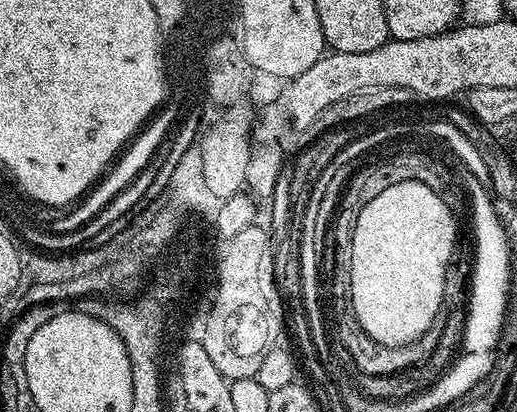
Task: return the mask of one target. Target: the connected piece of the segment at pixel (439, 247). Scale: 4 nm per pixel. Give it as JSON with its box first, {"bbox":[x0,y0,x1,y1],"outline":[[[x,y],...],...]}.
{"bbox":[355,180,455,343],"outline":[[[393,180],[387,183],[387,193],[379,196],[379,201],[371,201],[363,213],[362,219],[357,219],[357,231],[355,233],[355,311],[359,312],[359,317],[363,317],[363,325],[366,329],[371,329],[374,337],[379,337],[379,341],[393,343],[398,341],[411,341],[411,337],[416,337],[419,329],[427,325],[427,321],[439,317],[439,308],[443,305],[443,288],[447,285],[447,268],[451,265],[451,252],[455,249],[455,217],[451,214],[451,209],[437,195],[438,192],[427,183],[422,185],[396,185]]]}

